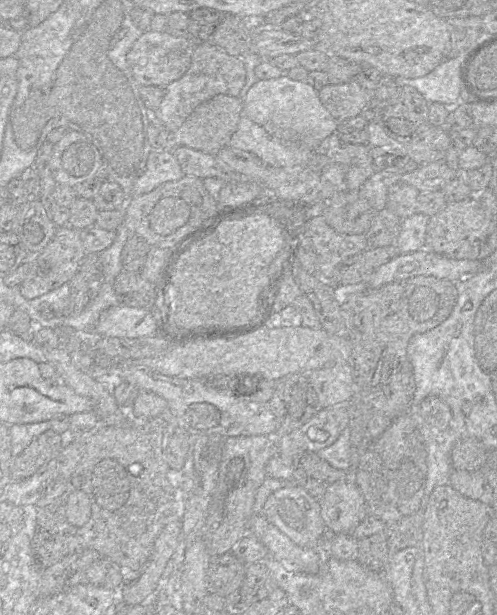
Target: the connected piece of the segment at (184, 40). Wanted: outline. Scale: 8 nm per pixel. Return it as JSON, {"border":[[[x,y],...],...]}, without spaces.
{"border":[[[146,30],[127,53],[127,62],[135,80],[142,86],[166,87],[181,78],[189,69],[196,45],[189,37],[178,37],[169,32]]]}

